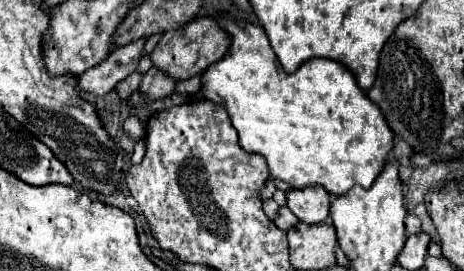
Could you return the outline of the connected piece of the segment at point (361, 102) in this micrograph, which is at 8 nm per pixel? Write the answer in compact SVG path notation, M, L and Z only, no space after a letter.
M222 16L220 24L232 36L232 44L226 56L202 74L202 90L204 98L228 110L230 120L238 130L240 146L262 154L268 162L270 176L288 182L292 188L318 184L334 196L346 194L354 184L370 188L394 150L394 132L382 118L378 106L366 98L366 92L358 86L354 74L340 62L326 58L312 58L294 74L286 74L260 26L238 20L236 16Z

